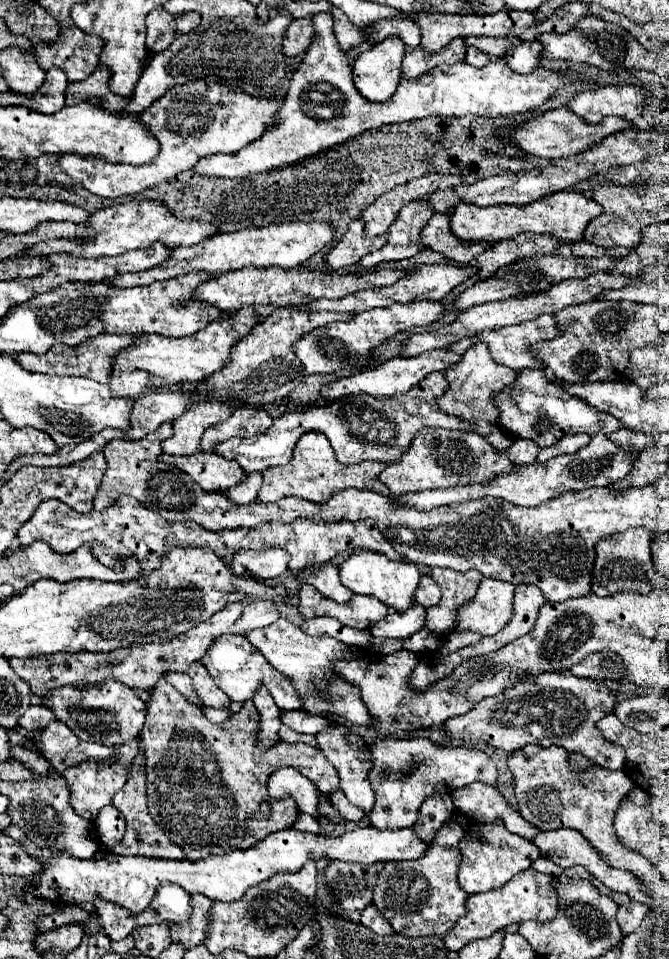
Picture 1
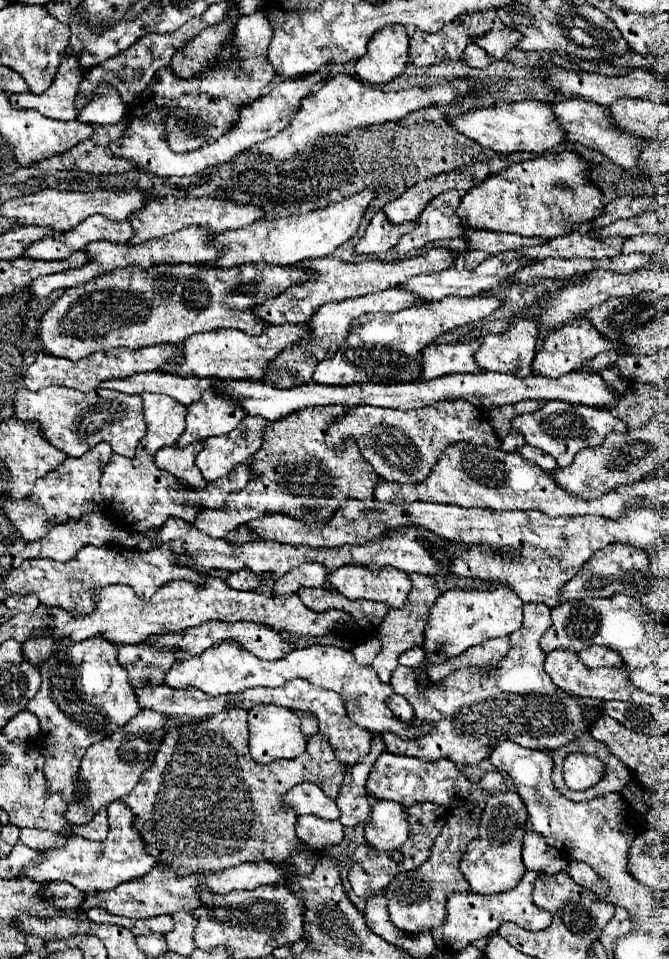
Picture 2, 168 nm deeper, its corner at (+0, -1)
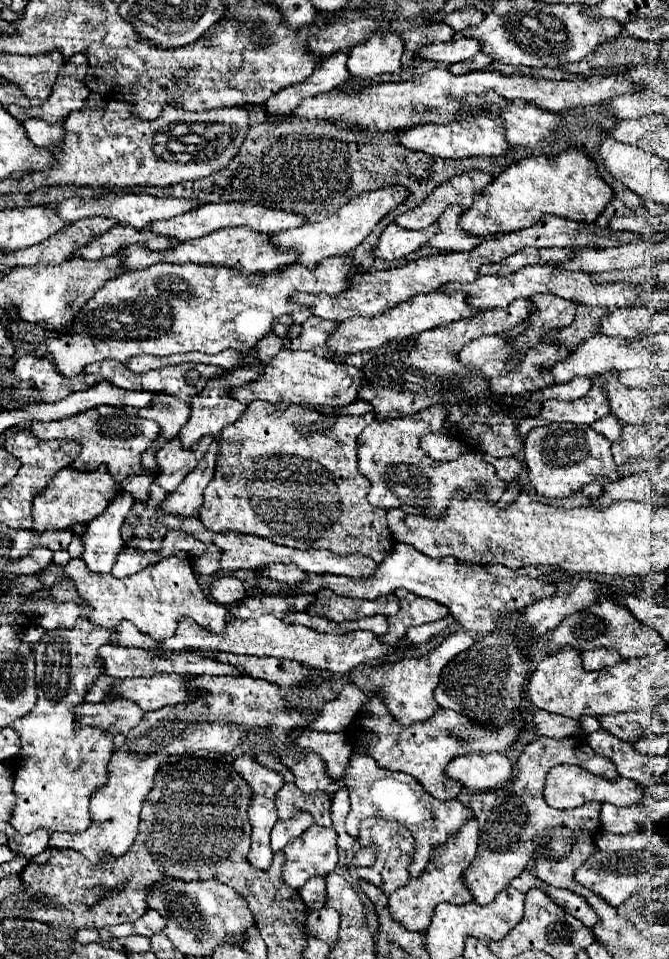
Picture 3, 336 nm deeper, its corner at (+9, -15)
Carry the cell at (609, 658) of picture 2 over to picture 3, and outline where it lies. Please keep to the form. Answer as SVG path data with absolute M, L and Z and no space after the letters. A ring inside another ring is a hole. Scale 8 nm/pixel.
M591 649L591 651L585 651L581 657L583 657L585 671L601 671L621 661L621 655L613 649Z

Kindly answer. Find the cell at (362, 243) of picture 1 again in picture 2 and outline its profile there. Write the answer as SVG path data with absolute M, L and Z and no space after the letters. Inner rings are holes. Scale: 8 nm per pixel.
M378 211L372 217L364 237L358 241L356 253L360 253L360 255L376 255L376 253L388 251L398 243L398 239L402 235L410 233L414 227L416 227L416 221L414 223L404 223L404 225L392 225L388 221L388 217L384 217L384 213Z

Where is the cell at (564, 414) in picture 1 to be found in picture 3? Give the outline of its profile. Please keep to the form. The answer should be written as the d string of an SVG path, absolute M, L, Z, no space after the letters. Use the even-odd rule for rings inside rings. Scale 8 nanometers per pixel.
M551 423L535 427L525 439L525 465L535 491L545 497L569 497L599 475L617 481L611 443L591 425Z

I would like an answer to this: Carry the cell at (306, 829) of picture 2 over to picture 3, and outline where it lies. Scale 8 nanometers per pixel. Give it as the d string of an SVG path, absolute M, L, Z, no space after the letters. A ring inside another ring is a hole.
M313 825L309 829L305 829L297 839L293 839L285 845L285 855L287 855L287 861L283 867L283 881L289 883L289 887L293 887L293 889L301 889L307 879L317 877L317 875L327 875L335 869L335 865L337 865L337 833L333 831L333 827Z

